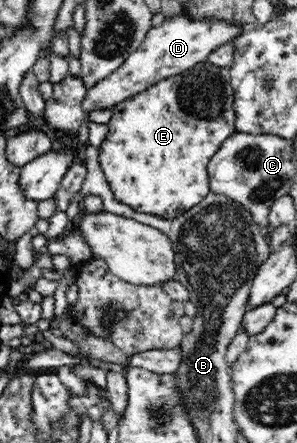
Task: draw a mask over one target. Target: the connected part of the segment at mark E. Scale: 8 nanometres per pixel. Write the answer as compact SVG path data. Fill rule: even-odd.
M200 62L174 77L150 85L146 91L112 108L108 132L99 145L99 164L112 193L134 211L162 219L176 219L198 205L210 191L208 163L225 139L237 131L234 90L229 68Z

